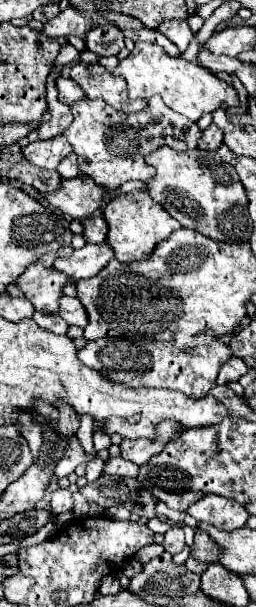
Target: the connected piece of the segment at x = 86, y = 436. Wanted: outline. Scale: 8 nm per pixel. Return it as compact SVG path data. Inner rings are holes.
M86 414L80 418L80 427L76 433L76 436L86 453L96 454L96 451L93 446L94 428L95 425L91 416L88 416Z

